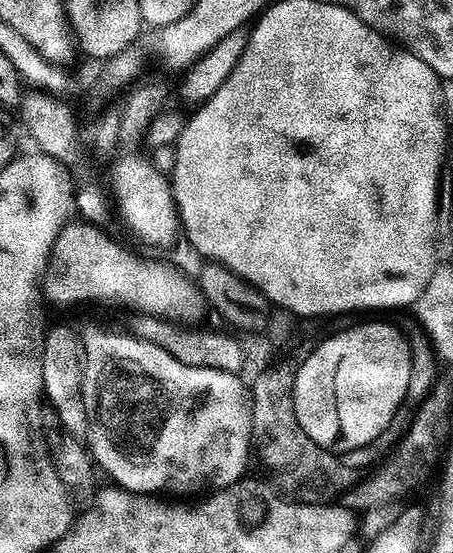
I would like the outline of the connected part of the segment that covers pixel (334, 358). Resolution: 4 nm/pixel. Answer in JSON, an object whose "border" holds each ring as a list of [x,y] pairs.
{"border":[[[371,320],[368,324],[355,322],[351,328],[332,331],[323,341],[316,343],[307,356],[302,357],[295,374],[295,389],[292,400],[295,403],[296,420],[304,434],[325,449],[334,449],[339,440],[340,453],[372,444],[389,422],[397,408],[403,404],[409,390],[410,352],[413,347],[403,337],[399,328],[386,324],[383,320]]]}

